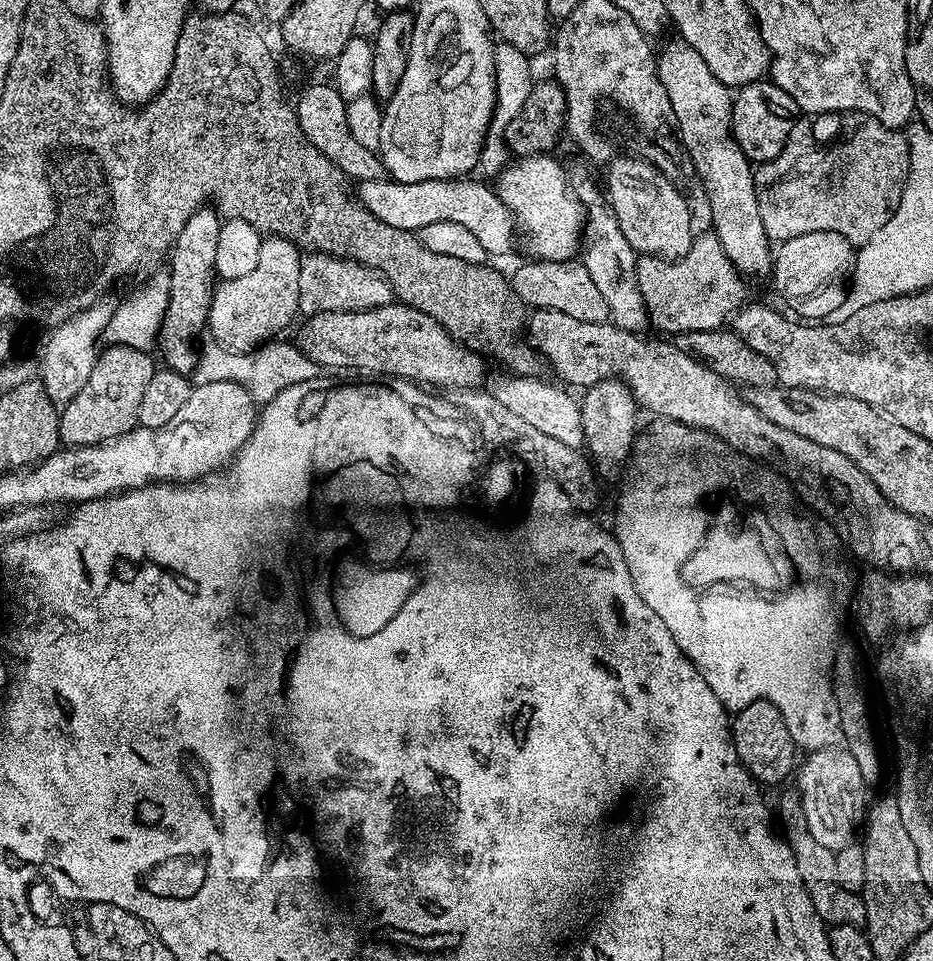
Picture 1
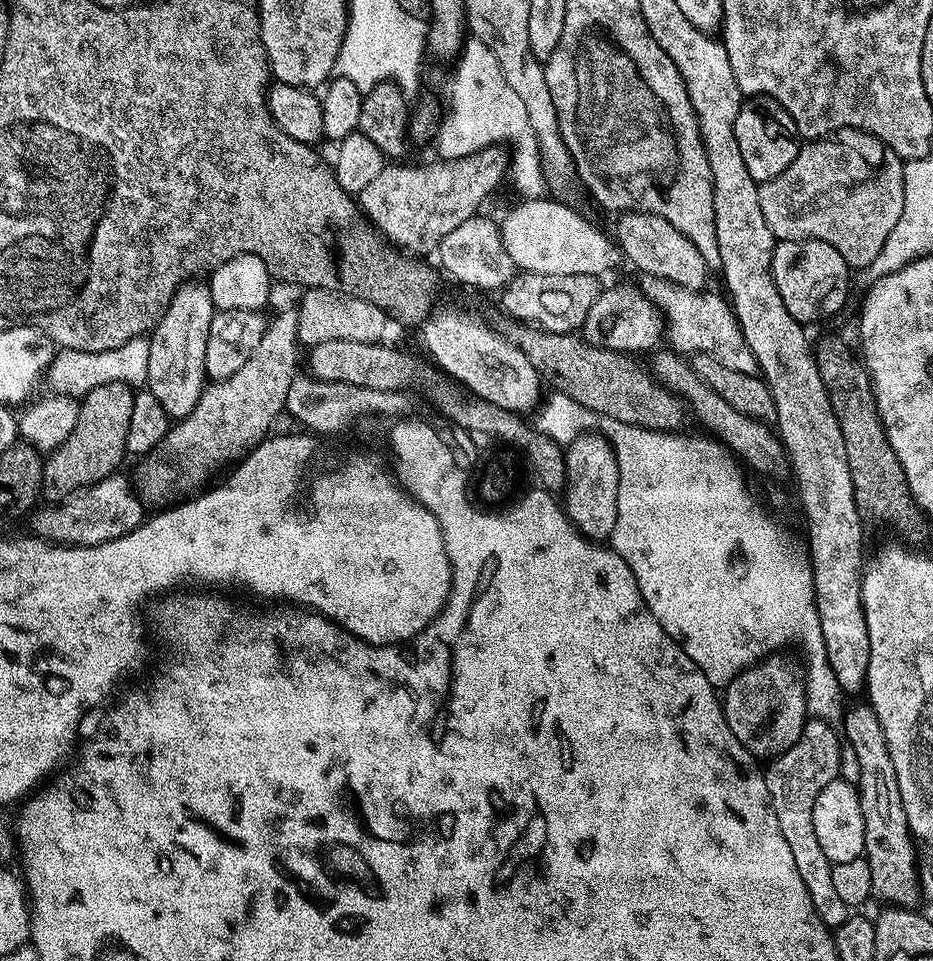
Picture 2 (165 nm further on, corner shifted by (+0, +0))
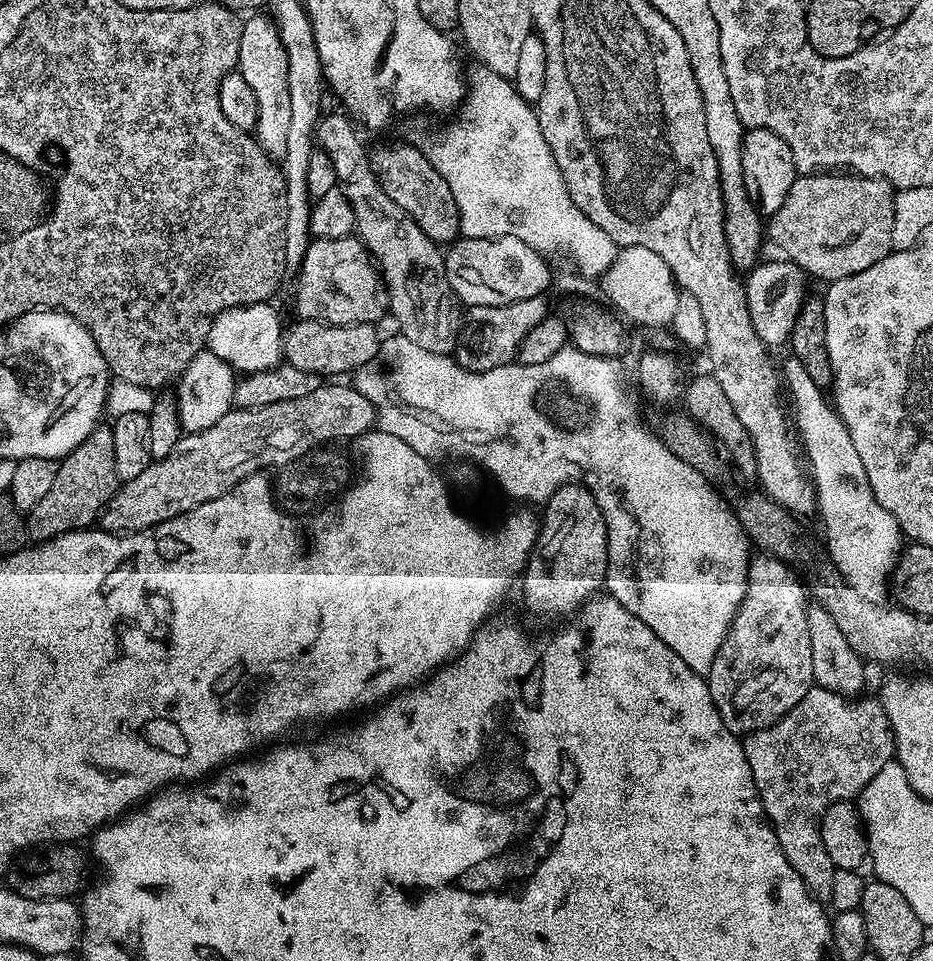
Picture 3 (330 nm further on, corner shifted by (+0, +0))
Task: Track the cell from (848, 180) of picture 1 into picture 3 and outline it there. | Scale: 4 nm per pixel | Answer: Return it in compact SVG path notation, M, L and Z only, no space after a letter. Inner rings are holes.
M817 174L814 176L797 175L786 202L770 217L766 232L781 248L783 255L799 266L809 276L817 276L823 282L850 278L869 266L874 266L893 251L892 231L894 230L894 202L892 185L885 180L875 180L869 176L855 174Z

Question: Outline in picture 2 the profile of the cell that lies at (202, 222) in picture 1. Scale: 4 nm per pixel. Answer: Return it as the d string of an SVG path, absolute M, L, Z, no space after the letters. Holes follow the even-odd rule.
M200 282L181 284L168 303L164 317L150 333L146 388L158 398L162 410L166 410L173 421L183 420L198 406L208 380L206 338L210 338L210 322L217 311L207 283L196 283Z

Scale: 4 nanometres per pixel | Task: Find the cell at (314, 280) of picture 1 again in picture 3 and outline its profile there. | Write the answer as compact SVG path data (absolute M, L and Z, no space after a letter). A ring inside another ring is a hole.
M297 319L292 329L285 331L282 336L282 356L287 363L292 364L298 370L315 372L324 378L336 378L339 372L355 373L357 370L367 368L372 360L382 352L382 336L371 324L323 324L321 320Z

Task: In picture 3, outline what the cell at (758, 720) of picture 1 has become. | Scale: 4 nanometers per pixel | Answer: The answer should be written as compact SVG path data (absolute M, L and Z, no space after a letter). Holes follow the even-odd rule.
M760 554L749 563L748 585L740 611L732 619L726 638L716 657L714 666L706 677L708 689L714 698L714 706L722 718L722 722L734 733L747 734L777 724L781 718L806 694L812 687L812 663L810 662L810 630L808 629L809 597L806 588L800 585L793 569L783 560L769 554Z

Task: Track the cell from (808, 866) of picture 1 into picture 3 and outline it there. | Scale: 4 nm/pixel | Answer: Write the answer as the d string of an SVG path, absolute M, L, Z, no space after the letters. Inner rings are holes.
M814 686L806 698L802 698L802 702L798 702L798 706L794 706L794 710L786 713L777 724L749 732L742 740L746 762L750 762L756 789L764 799L764 813L768 815L768 822L776 832L782 854L786 854L790 866L794 866L798 878L802 878L808 891L821 902L830 901L830 890L837 870L834 862L830 862L830 854L826 854L826 846L822 846L822 818L828 807L836 801L855 801L866 782L870 782L870 778L874 778L874 774L878 774L878 770L882 770L882 766L893 759L896 751L886 710L880 705L879 699L864 699L839 696L837 692Z

